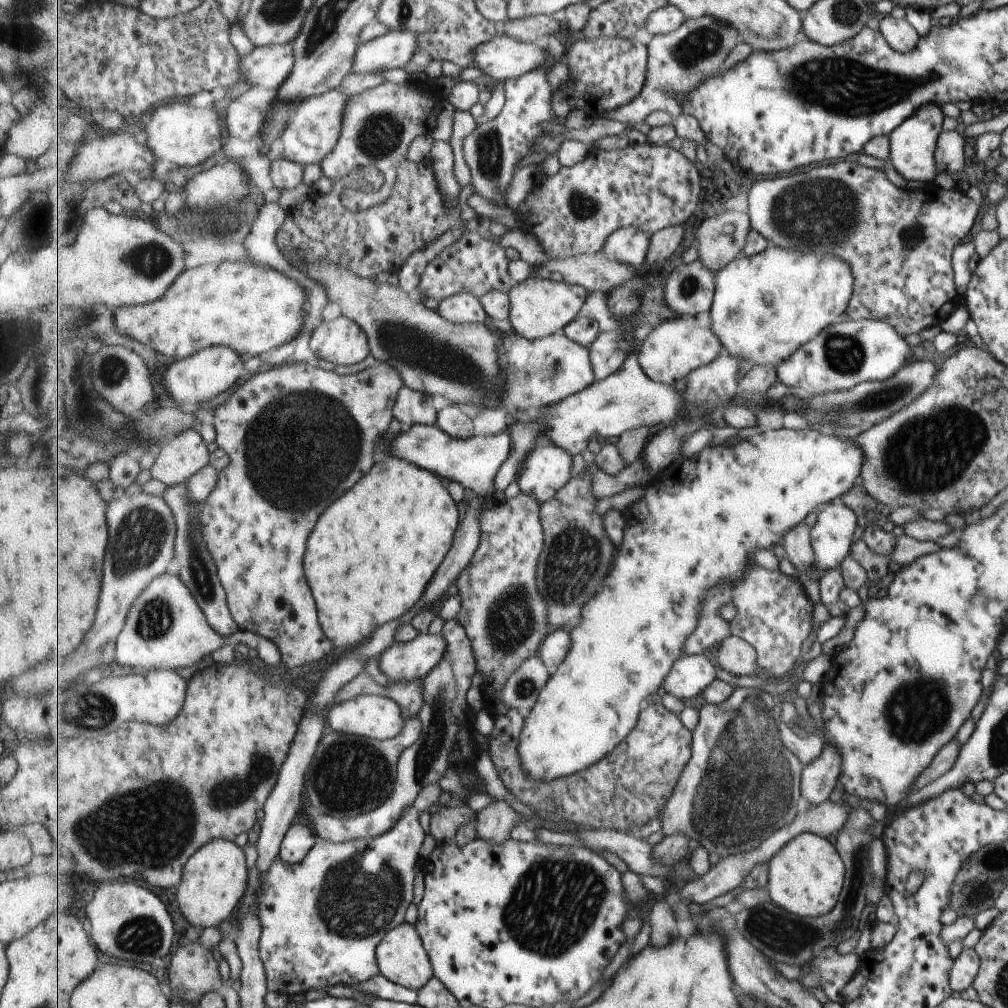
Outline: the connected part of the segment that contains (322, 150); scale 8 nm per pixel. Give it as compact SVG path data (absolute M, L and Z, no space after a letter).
M339 88L303 101L295 110L282 134L283 154L281 156L303 166L313 163L321 164L324 158L338 145L350 96L353 95Z

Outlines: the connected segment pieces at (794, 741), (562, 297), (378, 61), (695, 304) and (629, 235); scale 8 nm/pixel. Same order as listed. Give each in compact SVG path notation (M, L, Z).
M779 723L780 738L784 742L784 746L803 762L805 766L811 764L815 757L820 753L824 741L816 734L806 735L801 733L789 723Z
M529 279L518 283L510 290L512 330L528 339L540 339L559 333L582 315L587 289L581 285L551 281L550 279Z
M391 31L382 37L370 40L358 48L352 72L382 73L407 68L413 55L421 50L418 35L407 31Z
M698 259L689 264L681 263L672 270L664 289L664 298L677 317L695 317L699 312L710 312L715 291L715 273Z
M623 227L611 234L602 250L612 261L641 268L647 260L652 236L637 227Z

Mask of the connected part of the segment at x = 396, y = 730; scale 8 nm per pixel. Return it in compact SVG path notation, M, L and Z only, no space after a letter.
M359 695L351 700L333 704L327 710L327 722L333 730L346 735L365 736L380 741L395 738L406 725L406 718L402 713L402 706L387 695Z

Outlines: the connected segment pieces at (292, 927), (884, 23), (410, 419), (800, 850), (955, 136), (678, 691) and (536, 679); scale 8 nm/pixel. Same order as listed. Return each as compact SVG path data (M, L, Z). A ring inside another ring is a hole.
M413 804L402 812L402 817L388 830L388 833L338 844L320 840L300 863L289 864L279 856L264 875L259 875L258 864L248 868L247 886L241 900L237 902L233 914L217 927L221 933L221 941L229 938L236 943L241 922L249 913L257 914L262 927L258 949L266 968L268 990L289 997L304 995L313 988L321 990L336 984L353 987L376 977L381 974L378 965L378 946L391 929L406 921L407 909L414 901L414 880L421 858L419 852L421 846L425 844L425 838L427 832L419 822L418 808ZM369 846L371 846L371 862L373 866L379 866L373 868L373 872L367 872L363 868L365 860L363 854L369 850Z
M885 14L879 17L878 23L878 31L892 51L906 53L915 48L919 36L905 19L895 19Z
M409 387L401 390L394 406L394 416L410 427L438 424L438 412L433 408L431 395Z
M811 831L801 833L788 842L769 862L771 898L789 912L802 917L818 917L829 913L842 892L843 865L833 844Z
M955 130L941 131L936 140L934 150L934 161L936 172L946 172L953 174L965 164L964 159L964 140Z
M685 655L673 665L664 682L664 690L681 701L695 698L717 678L718 667L705 655Z
M540 656L525 661L507 681L501 699L527 718L550 681L550 670Z

